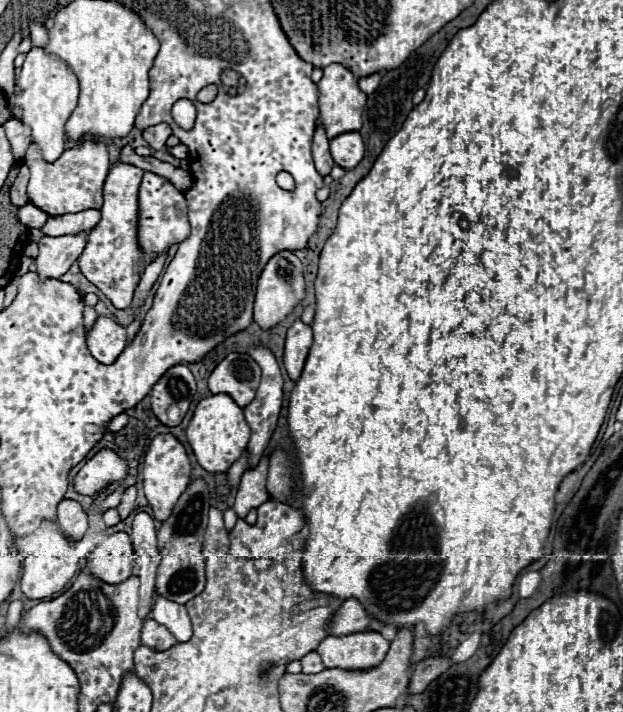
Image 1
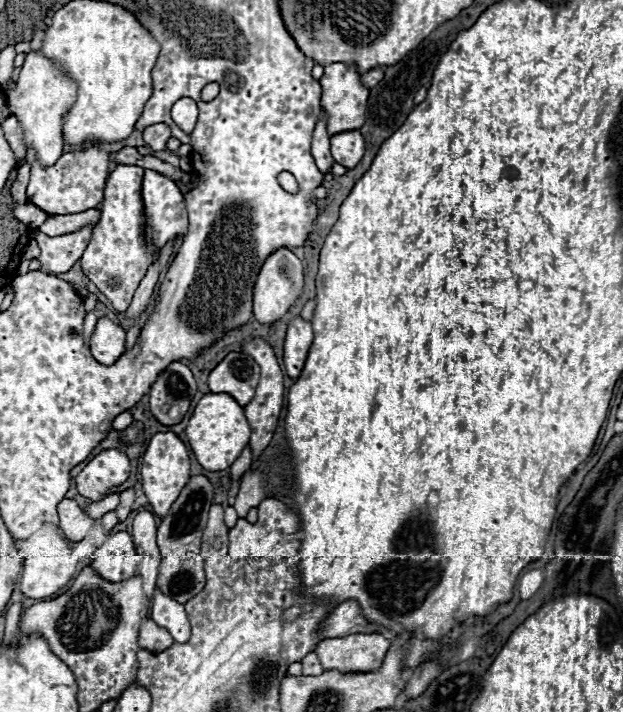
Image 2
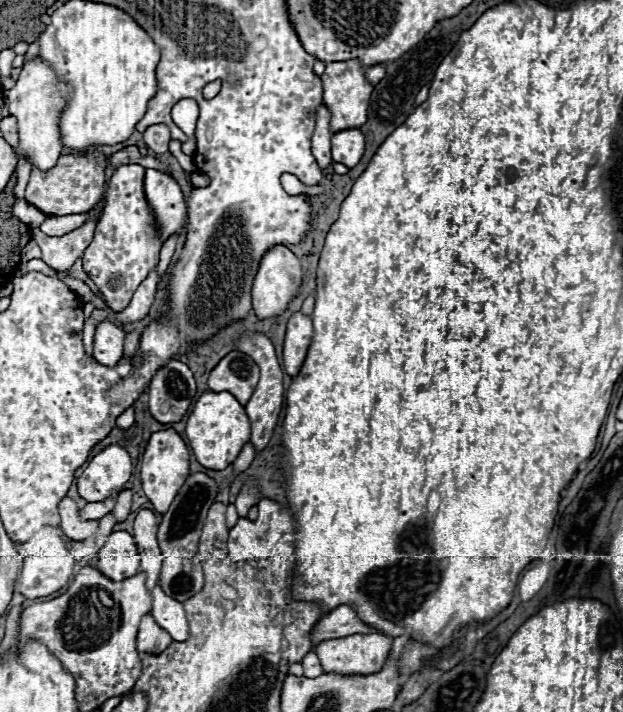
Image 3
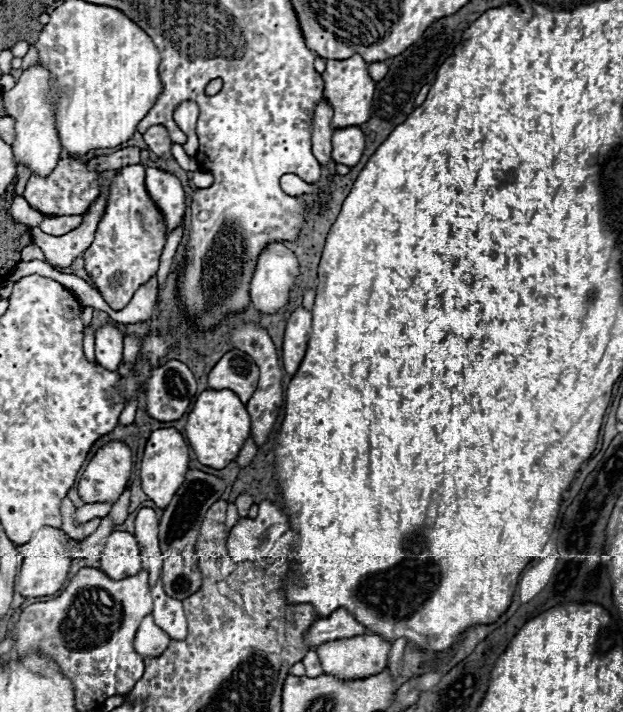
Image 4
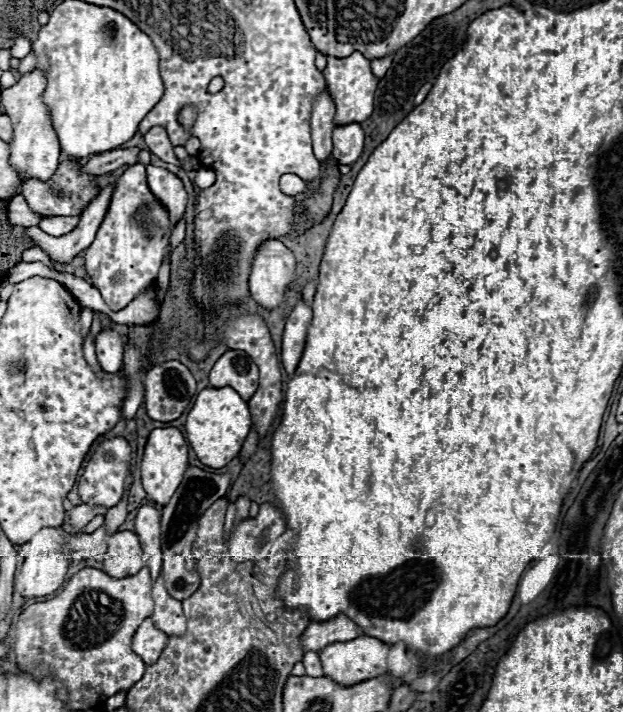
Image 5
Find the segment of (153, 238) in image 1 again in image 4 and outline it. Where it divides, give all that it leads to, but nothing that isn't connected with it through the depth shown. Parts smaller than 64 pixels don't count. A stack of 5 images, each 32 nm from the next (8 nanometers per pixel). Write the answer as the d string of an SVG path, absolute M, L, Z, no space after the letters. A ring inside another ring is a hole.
M146 168L146 188L166 218L168 232L172 232L186 212L186 194L180 180L160 168Z

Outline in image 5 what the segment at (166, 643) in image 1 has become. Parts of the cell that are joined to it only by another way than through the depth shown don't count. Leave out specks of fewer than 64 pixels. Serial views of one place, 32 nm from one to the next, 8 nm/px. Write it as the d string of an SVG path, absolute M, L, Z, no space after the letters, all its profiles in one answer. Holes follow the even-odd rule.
M146 618L132 638L132 650L146 662L146 666L150 666L158 660L162 648L166 646L166 640L168 636L162 630L154 628L152 620Z

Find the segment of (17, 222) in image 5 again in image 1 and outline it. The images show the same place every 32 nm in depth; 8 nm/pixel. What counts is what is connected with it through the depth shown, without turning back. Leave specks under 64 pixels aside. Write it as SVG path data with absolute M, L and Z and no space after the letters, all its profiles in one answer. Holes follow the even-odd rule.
M24 204L18 208L18 220L22 224L26 224L28 228L40 228L48 220L48 216L40 208L36 208L34 204Z

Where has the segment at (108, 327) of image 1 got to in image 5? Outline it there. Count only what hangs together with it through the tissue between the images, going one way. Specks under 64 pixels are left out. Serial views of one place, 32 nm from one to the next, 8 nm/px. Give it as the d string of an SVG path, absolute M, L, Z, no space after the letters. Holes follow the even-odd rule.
M104 328L96 338L96 354L104 372L116 374L122 368L122 342L120 336L112 328Z

